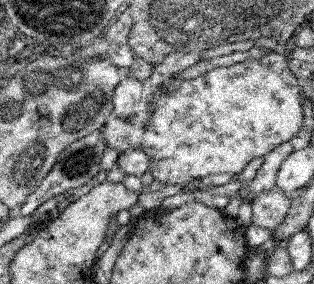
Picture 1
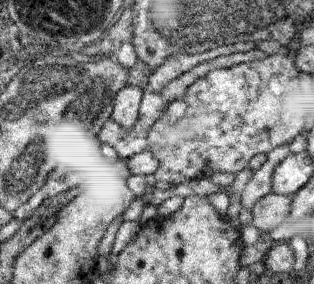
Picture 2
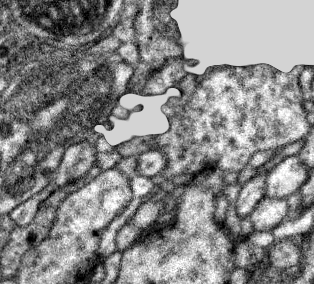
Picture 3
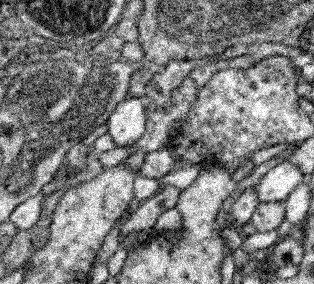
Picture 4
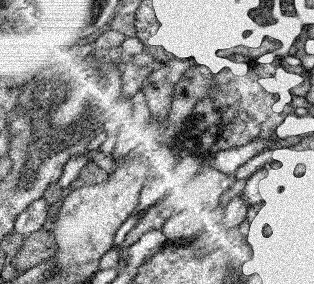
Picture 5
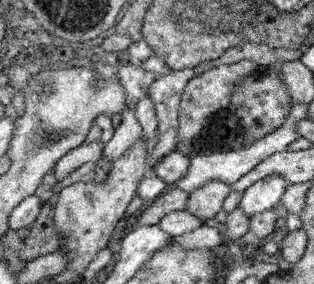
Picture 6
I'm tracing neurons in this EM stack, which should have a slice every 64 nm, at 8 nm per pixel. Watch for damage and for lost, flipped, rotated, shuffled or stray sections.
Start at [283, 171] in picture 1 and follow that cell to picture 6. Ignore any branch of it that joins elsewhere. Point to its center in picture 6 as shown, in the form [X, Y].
[261, 196]

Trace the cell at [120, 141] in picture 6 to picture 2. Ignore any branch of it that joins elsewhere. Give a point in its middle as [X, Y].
[127, 103]

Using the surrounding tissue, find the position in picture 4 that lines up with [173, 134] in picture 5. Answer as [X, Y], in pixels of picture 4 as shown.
[178, 138]

